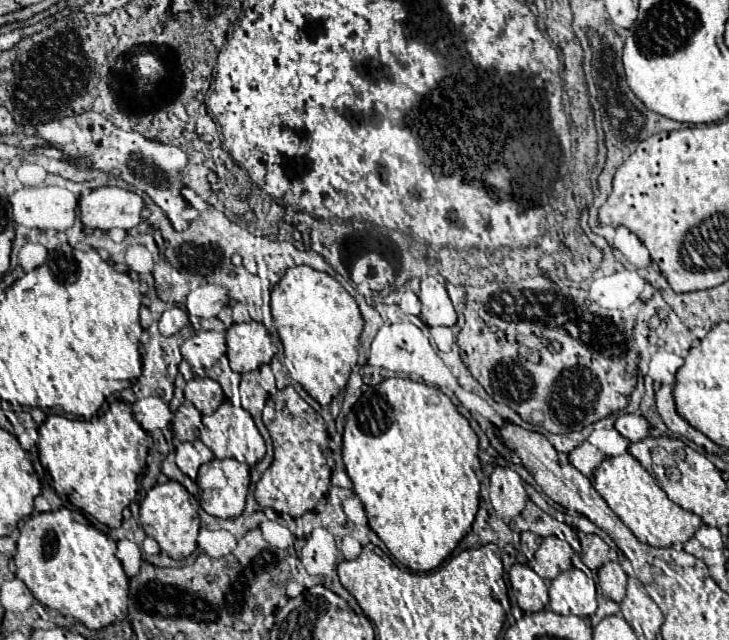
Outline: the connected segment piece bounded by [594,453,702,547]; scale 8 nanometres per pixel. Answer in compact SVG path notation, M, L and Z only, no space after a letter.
M628 453L604 459L594 473L594 487L640 543L652 547L672 547L674 543L686 543L702 525L698 515L688 513L670 501L668 495L656 485L652 475Z

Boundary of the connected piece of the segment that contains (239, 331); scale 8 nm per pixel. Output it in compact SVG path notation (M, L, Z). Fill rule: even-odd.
M234 323L226 331L228 359L230 367L236 373L256 371L260 365L266 365L276 355L276 347L262 323Z

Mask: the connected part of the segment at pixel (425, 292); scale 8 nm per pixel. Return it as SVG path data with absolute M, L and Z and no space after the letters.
M424 277L420 285L420 303L422 303L422 313L420 319L428 327L452 327L456 323L456 311L452 307L452 301L446 293L444 283L440 283L436 277Z

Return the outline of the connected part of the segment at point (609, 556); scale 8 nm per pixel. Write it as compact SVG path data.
M584 535L580 539L582 545L582 563L590 569L590 571L598 571L604 563L609 561L617 561L618 553L610 548L598 535Z

